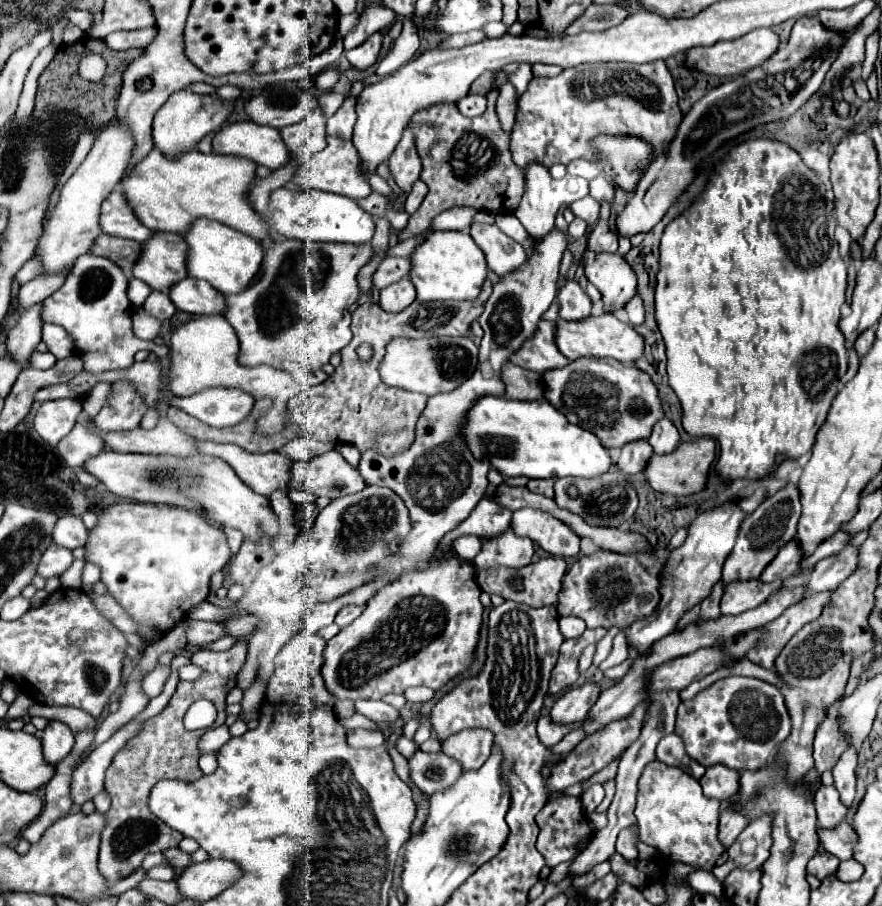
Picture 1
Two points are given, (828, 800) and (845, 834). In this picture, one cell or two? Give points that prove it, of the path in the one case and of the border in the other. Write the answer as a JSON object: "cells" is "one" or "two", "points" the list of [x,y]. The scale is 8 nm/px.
{"cells":"two","points":[[817,828],[831,830],[832,828],[834,828],[834,826],[841,824],[845,820]]}

